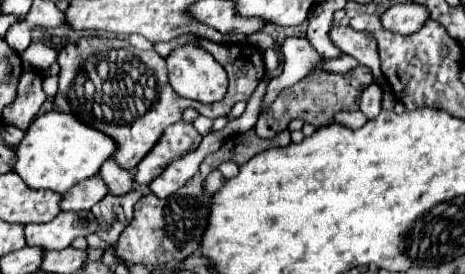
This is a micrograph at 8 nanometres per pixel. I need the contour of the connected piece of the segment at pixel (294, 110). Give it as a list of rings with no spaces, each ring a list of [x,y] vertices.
[[[360,67],[354,69],[352,73],[346,75],[338,75],[338,73],[326,73],[326,71],[312,71],[310,75],[306,75],[302,81],[296,83],[296,87],[286,89],[278,95],[278,99],[272,103],[268,113],[262,113],[258,117],[256,123],[256,133],[260,137],[272,139],[276,133],[284,131],[288,127],[288,123],[292,119],[304,119],[310,125],[322,127],[322,125],[330,125],[334,115],[340,111],[356,111],[358,103],[360,103],[360,93],[366,85],[370,85],[374,81],[372,71],[368,67]]]

